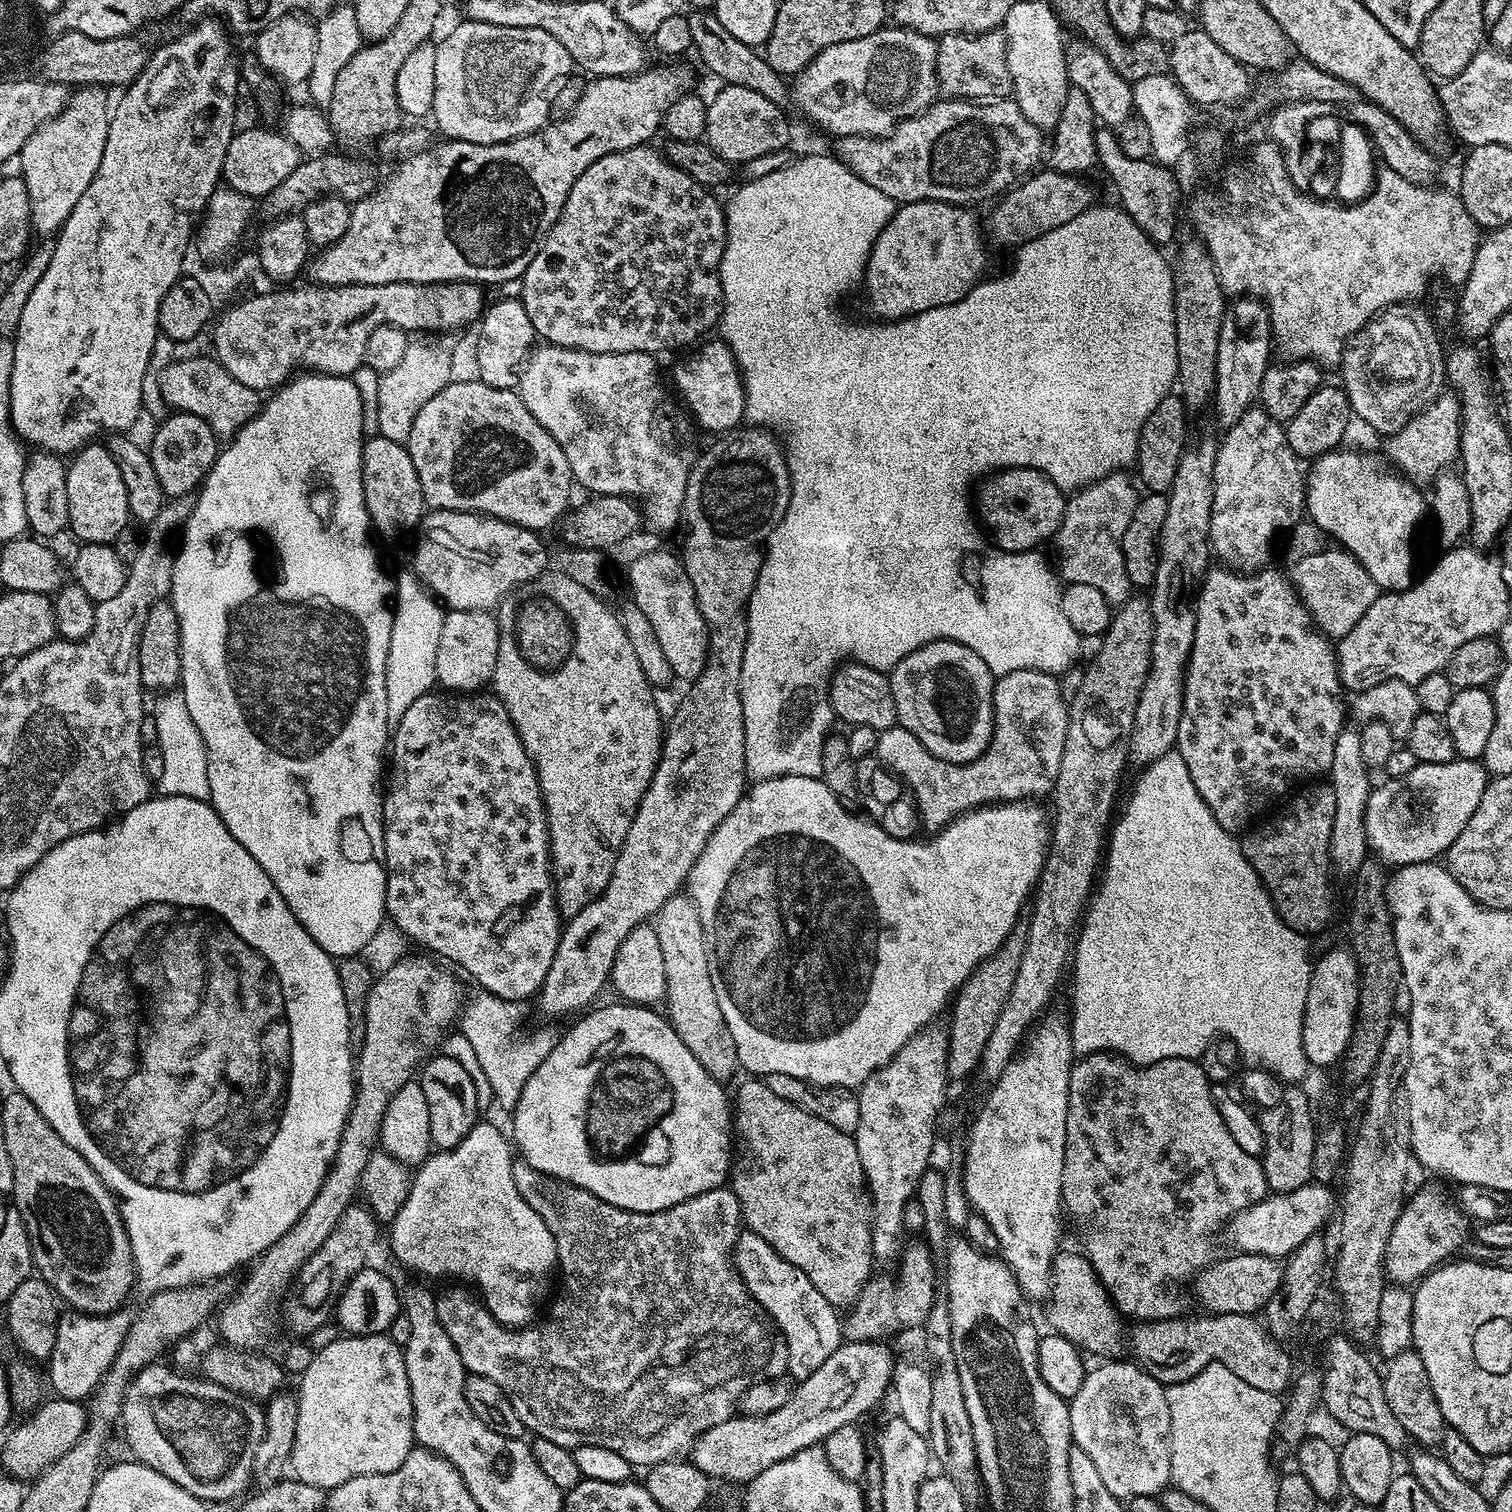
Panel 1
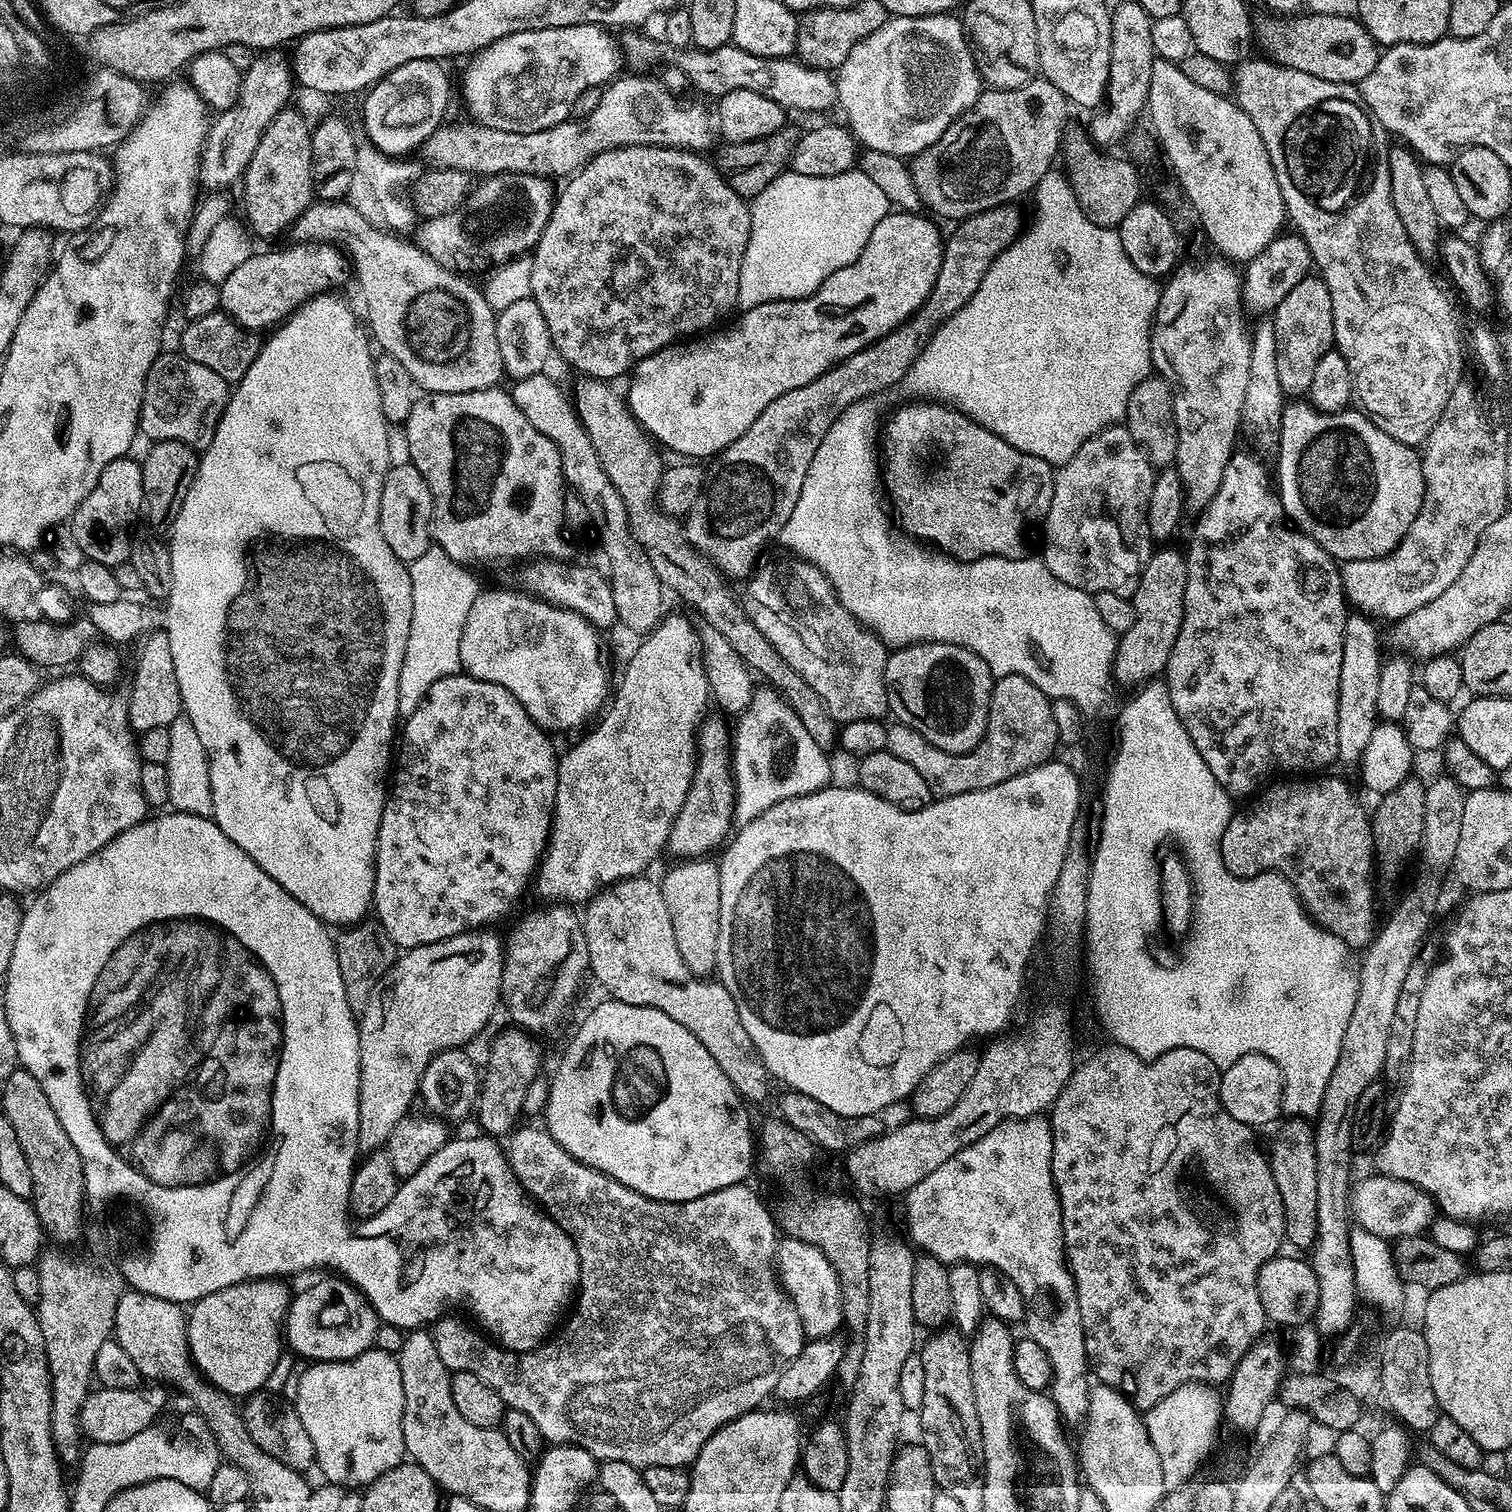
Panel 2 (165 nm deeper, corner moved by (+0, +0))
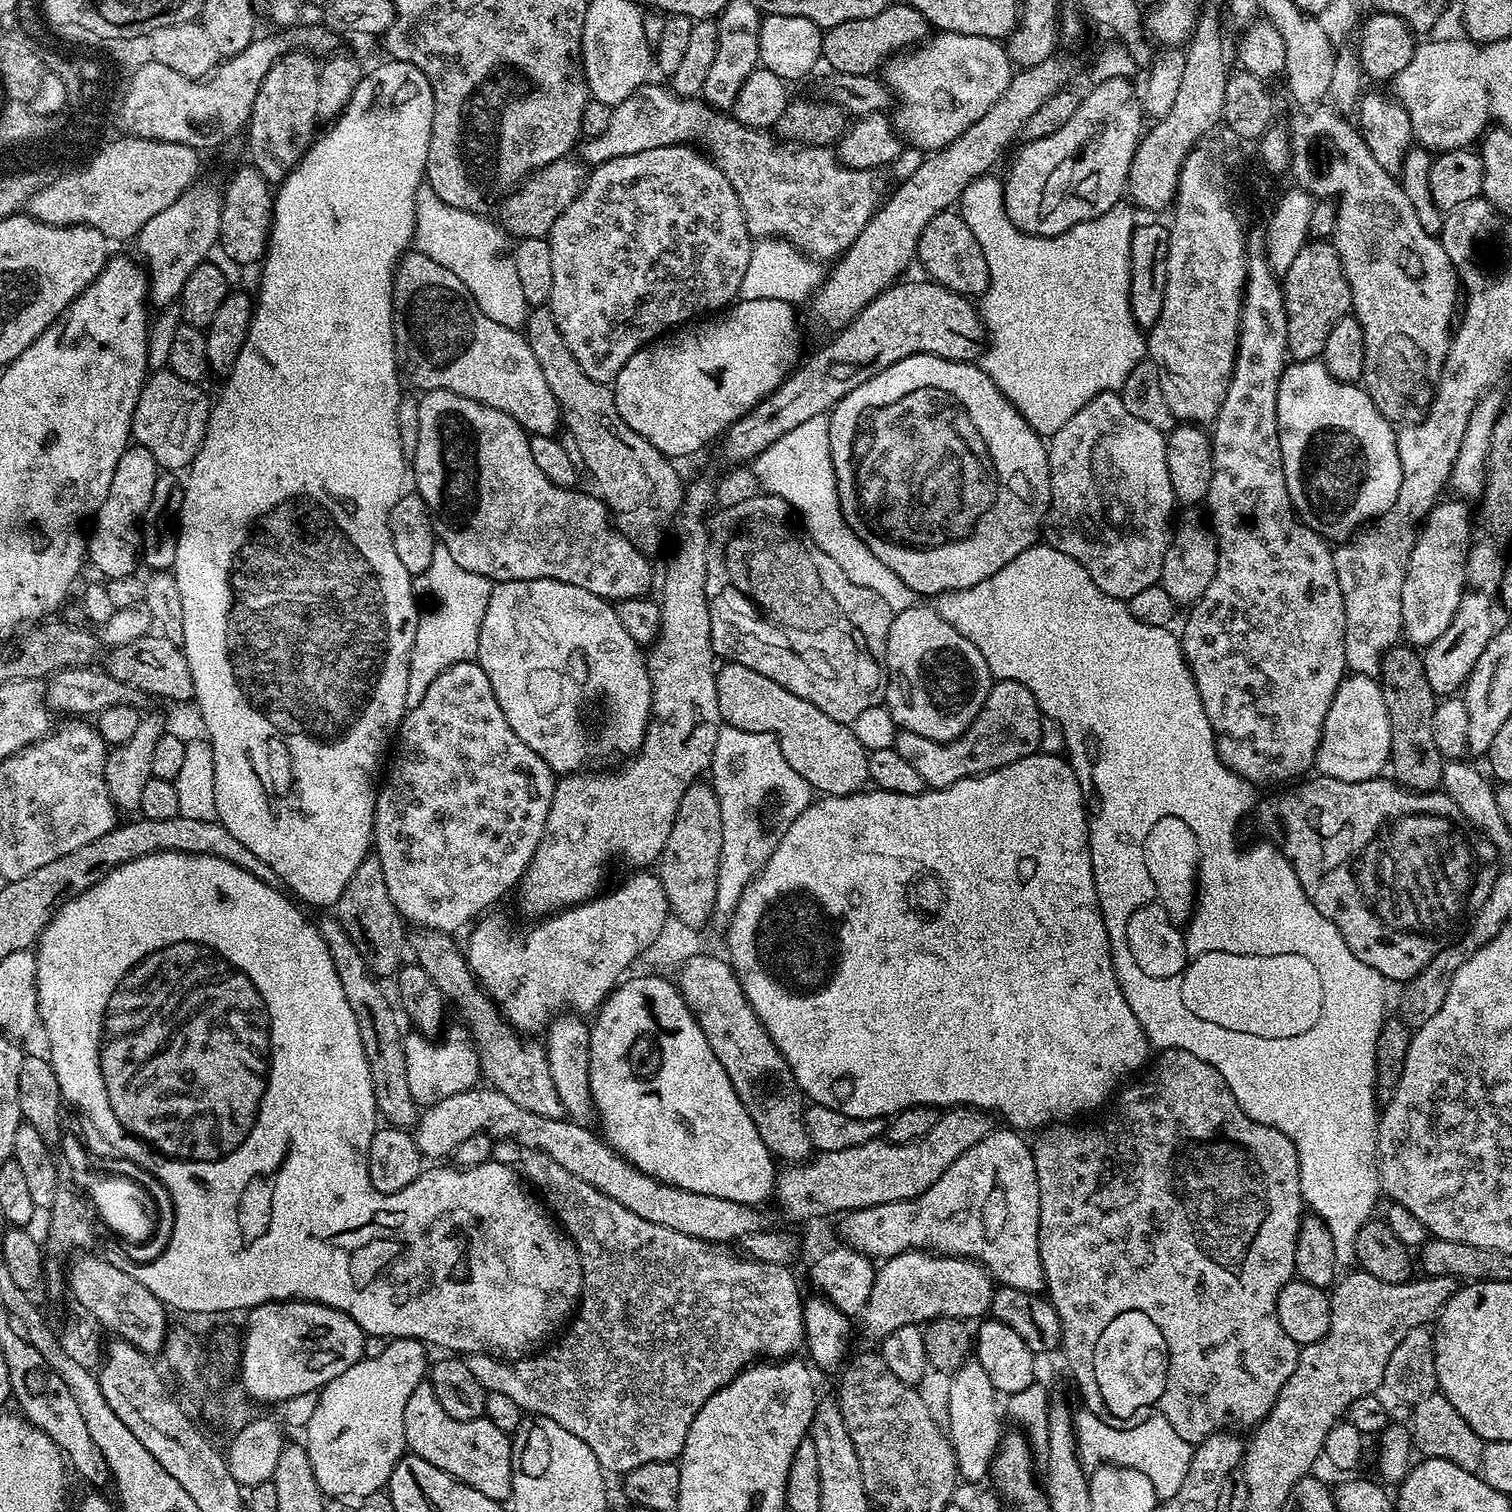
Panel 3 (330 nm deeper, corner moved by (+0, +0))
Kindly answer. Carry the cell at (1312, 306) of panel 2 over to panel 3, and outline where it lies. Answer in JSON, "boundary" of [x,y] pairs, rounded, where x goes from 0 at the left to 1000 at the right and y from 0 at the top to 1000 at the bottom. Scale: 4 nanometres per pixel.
{"boundary":[[[866,159],[862,161],[861,165],[856,171],[855,175],[849,181],[847,190],[851,200],[851,230],[853,236],[855,239],[868,238],[875,235],[878,224],[882,218],[884,213],[891,208],[894,203],[894,195],[892,187],[890,187],[887,171],[885,171],[882,161],[878,159]]]}

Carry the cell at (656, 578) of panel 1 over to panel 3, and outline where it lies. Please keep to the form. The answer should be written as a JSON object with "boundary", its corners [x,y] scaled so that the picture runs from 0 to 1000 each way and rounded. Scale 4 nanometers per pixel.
{"boundary":[[[486,438],[476,440],[474,456],[477,477],[482,481],[511,485],[516,490],[520,504],[522,504],[540,524],[562,526],[575,518],[574,497],[570,491],[565,488],[562,479],[549,475],[549,472],[544,472],[538,464],[528,462],[528,459],[515,454],[512,448],[507,448],[507,446],[501,446],[501,443]]]}

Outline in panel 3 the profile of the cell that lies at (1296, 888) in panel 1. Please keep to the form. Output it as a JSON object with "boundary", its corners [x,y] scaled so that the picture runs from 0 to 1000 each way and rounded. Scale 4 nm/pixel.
{"boundary":[[[872,512],[868,513],[868,514],[868,516],[860,515],[859,518],[854,520],[858,520],[858,521],[854,521],[853,524],[847,524],[845,526],[840,527],[839,532],[835,532],[835,531],[834,531],[833,532],[833,534],[834,534],[833,545],[836,547],[837,552],[839,552],[837,554],[845,557],[847,563],[854,571],[854,575],[858,579],[858,583],[861,583],[861,589],[864,589],[864,594],[866,594],[866,597],[869,597],[870,601],[877,607],[880,607],[880,610],[882,610],[882,612],[885,612],[888,620],[890,620],[890,626],[893,626],[893,628],[898,634],[898,636],[903,636],[903,639],[911,642],[911,644],[915,646],[916,649],[931,649],[934,648],[944,639],[946,634],[948,634],[948,631],[951,631],[964,621],[964,614],[969,610],[970,606],[976,604],[983,597],[983,594],[985,591],[985,586],[988,586],[991,579],[991,573],[989,574],[991,562],[983,553],[975,552],[975,548],[967,538],[967,536],[964,536],[964,533],[954,522],[935,524],[929,521],[921,515],[888,517],[885,515]]]}

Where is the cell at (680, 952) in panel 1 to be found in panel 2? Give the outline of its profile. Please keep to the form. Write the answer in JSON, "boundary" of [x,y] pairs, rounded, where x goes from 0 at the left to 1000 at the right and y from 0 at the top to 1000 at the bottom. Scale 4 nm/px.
{"boundary":[[[452,567],[440,578],[439,582],[436,583],[437,591],[440,597],[440,602],[443,603],[443,612],[446,614],[446,623],[448,624],[448,631],[451,632],[451,636],[454,636],[454,639],[461,644],[471,644],[474,642],[474,626],[475,626],[475,581],[476,580],[476,575],[473,568],[471,567]]]}

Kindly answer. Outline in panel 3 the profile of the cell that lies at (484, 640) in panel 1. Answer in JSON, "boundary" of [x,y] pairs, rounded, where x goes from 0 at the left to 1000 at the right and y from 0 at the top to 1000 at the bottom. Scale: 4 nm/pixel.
{"boundary":[[[332,384],[326,388],[324,398],[321,401],[321,409],[319,409],[319,417],[316,419],[316,430],[315,437],[321,443],[321,448],[324,448],[324,454],[327,454],[327,462],[329,462],[329,467],[332,467],[332,472],[335,472],[335,478],[364,507],[368,512],[378,512],[388,509],[394,503],[402,500],[405,497],[420,498],[425,491],[429,483],[429,478],[431,472],[431,449],[429,445],[429,437],[424,427],[417,422],[414,414],[409,409],[407,401],[396,393],[390,393],[390,390],[385,390],[385,388],[377,388],[368,384]]]}

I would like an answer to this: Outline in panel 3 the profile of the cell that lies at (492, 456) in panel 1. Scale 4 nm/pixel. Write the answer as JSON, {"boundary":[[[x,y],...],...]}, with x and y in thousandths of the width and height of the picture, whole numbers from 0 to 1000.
{"boundary":[[[295,258],[280,259],[277,265],[276,298],[272,302],[271,312],[275,314],[274,325],[283,333],[290,345],[290,359],[298,364],[306,377],[319,380],[326,385],[368,384],[385,388],[385,390],[390,390],[390,393],[396,393],[403,398],[429,394],[429,388],[431,386],[429,368],[423,365],[401,343],[401,334],[396,327],[370,323],[356,311],[353,300],[351,300],[350,286],[337,274]]]}

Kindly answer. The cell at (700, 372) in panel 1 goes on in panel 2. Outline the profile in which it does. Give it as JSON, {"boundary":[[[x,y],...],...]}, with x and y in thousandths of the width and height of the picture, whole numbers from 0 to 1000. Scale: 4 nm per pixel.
{"boundary":[[[588,140],[587,143],[583,144],[583,147],[581,147],[581,149],[578,149],[573,163],[570,163],[570,168],[567,168],[567,171],[565,171],[565,173],[562,173],[562,176],[557,176],[557,179],[552,179],[552,181],[549,181],[549,184],[546,184],[546,187],[544,187],[544,189],[541,189],[541,192],[538,194],[527,198],[504,200],[498,204],[491,204],[489,207],[489,212],[485,212],[482,217],[477,216],[474,218],[477,218],[477,220],[472,219],[471,223],[468,223],[468,221],[463,221],[454,226],[445,226],[438,231],[425,237],[421,239],[420,243],[417,244],[418,252],[415,254],[415,259],[414,259],[414,267],[418,276],[423,280],[424,283],[435,294],[448,299],[450,301],[448,302],[463,303],[460,302],[471,301],[473,302],[478,299],[480,295],[483,295],[483,292],[485,292],[488,290],[491,290],[491,287],[493,287],[493,284],[497,281],[499,276],[501,276],[501,274],[504,274],[504,271],[507,271],[507,269],[509,269],[509,266],[512,266],[512,263],[517,263],[517,261],[520,261],[522,258],[528,258],[528,255],[533,255],[533,253],[538,253],[538,250],[541,250],[544,246],[549,245],[551,242],[556,241],[560,237],[567,234],[567,231],[570,231],[577,228],[581,224],[589,221],[594,216],[600,214],[603,208],[610,202],[615,192],[618,192],[618,187],[620,184],[620,176],[623,176],[623,168],[624,167],[624,159],[623,155],[622,156],[621,149],[618,148],[620,146],[618,145],[616,145],[617,146],[612,146],[610,143],[612,142],[608,140]]]}

